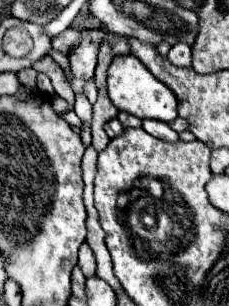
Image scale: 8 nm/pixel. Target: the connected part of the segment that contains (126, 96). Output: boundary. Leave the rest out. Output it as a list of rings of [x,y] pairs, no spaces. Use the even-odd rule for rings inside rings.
[[[119,55],[111,61],[111,69],[107,69],[107,95],[119,111],[127,111],[139,119],[159,119],[169,123],[177,117],[177,97],[173,91],[155,79],[135,55]]]

